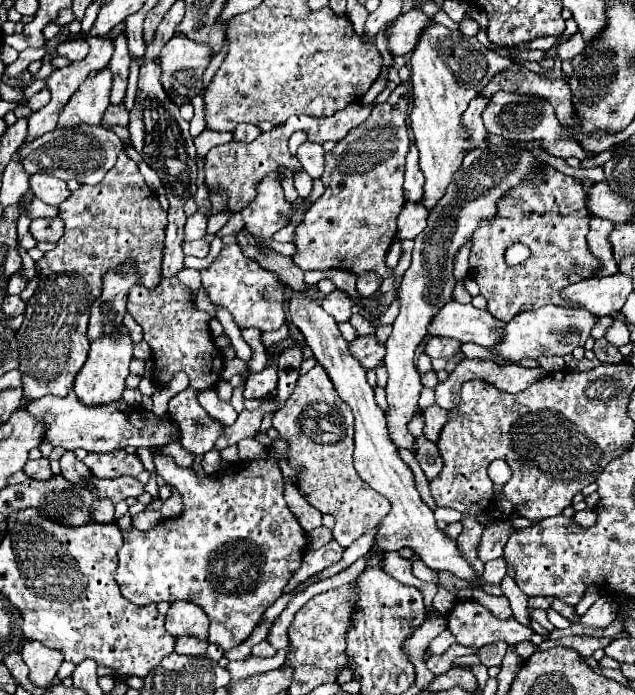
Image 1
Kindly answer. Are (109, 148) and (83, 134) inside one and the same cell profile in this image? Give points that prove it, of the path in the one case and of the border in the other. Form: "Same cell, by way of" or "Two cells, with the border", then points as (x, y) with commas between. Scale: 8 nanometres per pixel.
Same cell, by way of (93, 146)

